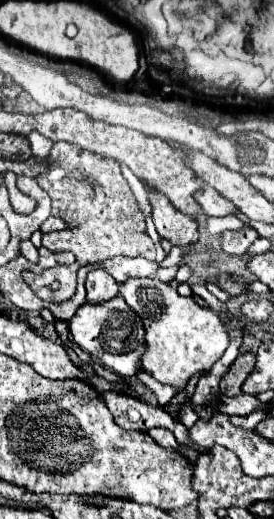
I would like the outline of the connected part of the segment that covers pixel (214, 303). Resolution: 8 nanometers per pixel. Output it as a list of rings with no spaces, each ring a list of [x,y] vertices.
[[[192,284],[190,290],[192,290],[196,296],[200,296],[200,298],[202,298],[210,308],[214,308],[216,312],[218,312],[218,310],[226,310],[226,304],[222,304],[220,300],[216,300],[216,298],[214,298],[202,284],[200,284],[200,286],[198,286],[198,284]]]

